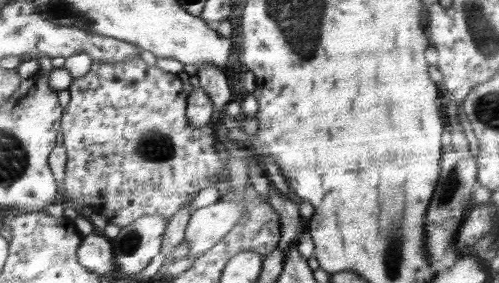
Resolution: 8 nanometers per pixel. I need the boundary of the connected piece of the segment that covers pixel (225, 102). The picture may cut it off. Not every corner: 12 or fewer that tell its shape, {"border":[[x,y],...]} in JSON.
{"border":[[217,64],[199,69],[202,87],[225,112],[233,101],[233,90],[225,71]]}

